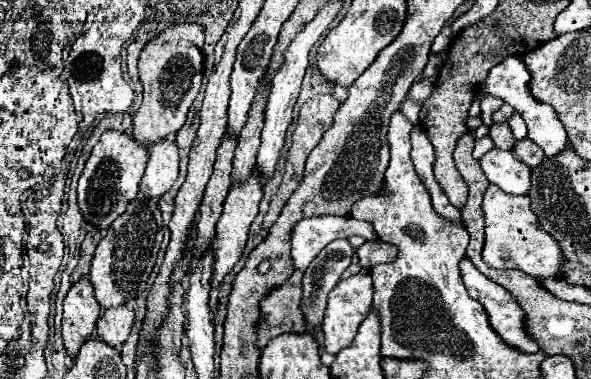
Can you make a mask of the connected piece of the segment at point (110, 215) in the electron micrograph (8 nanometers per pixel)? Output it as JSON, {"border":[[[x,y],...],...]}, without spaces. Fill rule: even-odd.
{"border":[[[114,129],[104,131],[84,165],[82,177],[78,179],[78,205],[84,219],[98,229],[110,227],[110,223],[124,213],[128,201],[136,197],[146,161],[148,147],[142,147],[132,135]]]}

